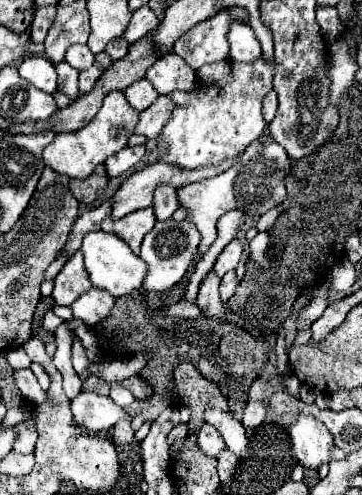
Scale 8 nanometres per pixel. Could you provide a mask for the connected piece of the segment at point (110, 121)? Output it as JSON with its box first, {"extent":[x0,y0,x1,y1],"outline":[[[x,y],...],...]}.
{"extent":[43,92,139,180],"outline":[[[109,92],[103,100],[101,110],[87,126],[83,126],[79,132],[73,134],[55,136],[55,140],[43,150],[45,166],[69,178],[79,178],[79,180],[87,178],[95,170],[95,166],[103,164],[105,158],[113,156],[115,152],[127,146],[127,140],[133,134],[133,128],[137,124],[137,116],[139,112],[133,106],[129,106],[123,92]]]}

